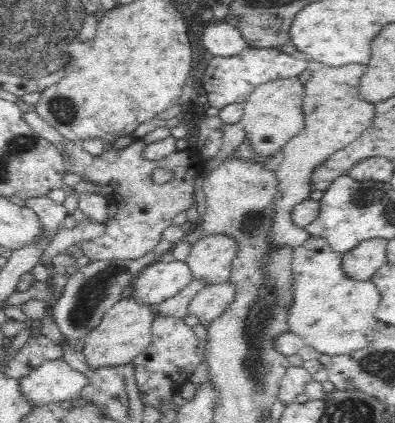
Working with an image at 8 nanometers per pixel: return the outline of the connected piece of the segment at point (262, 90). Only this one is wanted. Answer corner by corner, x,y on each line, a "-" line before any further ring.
297,77
276,79
257,86
247,98
243,117
246,139
253,146
254,153
261,157
272,157
305,127
303,115
304,85

